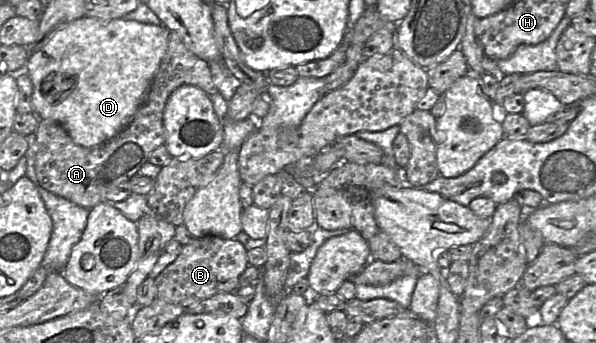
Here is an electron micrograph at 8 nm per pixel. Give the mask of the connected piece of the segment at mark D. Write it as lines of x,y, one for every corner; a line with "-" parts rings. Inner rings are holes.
82,17
53,34
38,51
30,52
25,72
33,84
33,113
39,119
60,124
74,143
83,147
100,145
121,133
146,101
151,84
164,58
170,31
164,25
146,24
124,18
100,20

